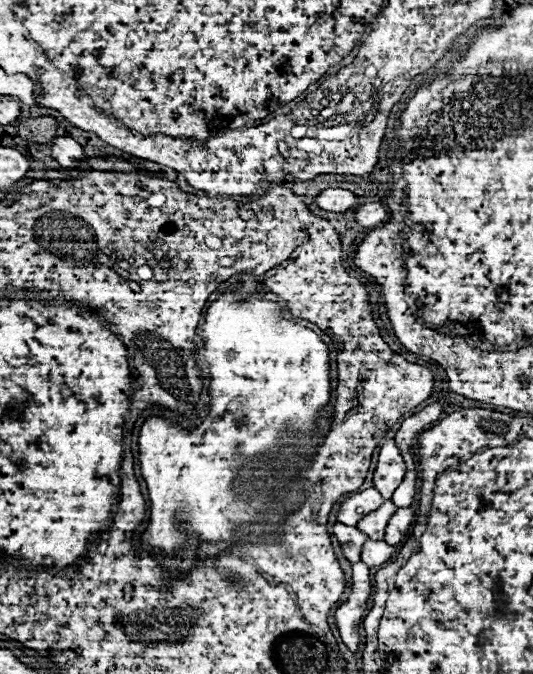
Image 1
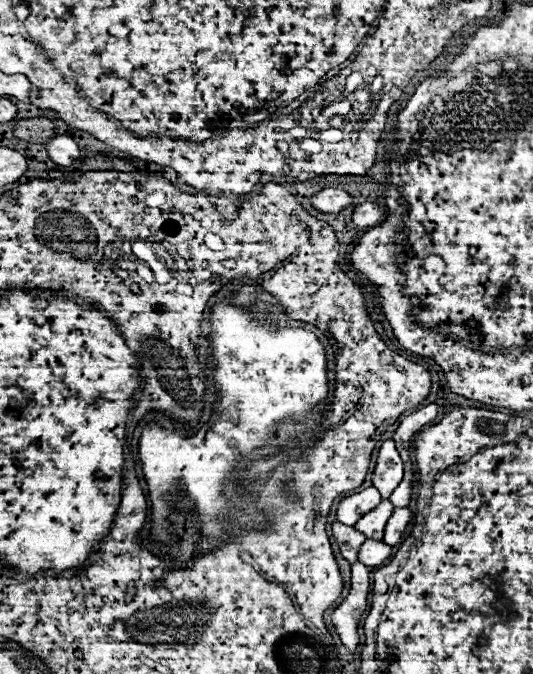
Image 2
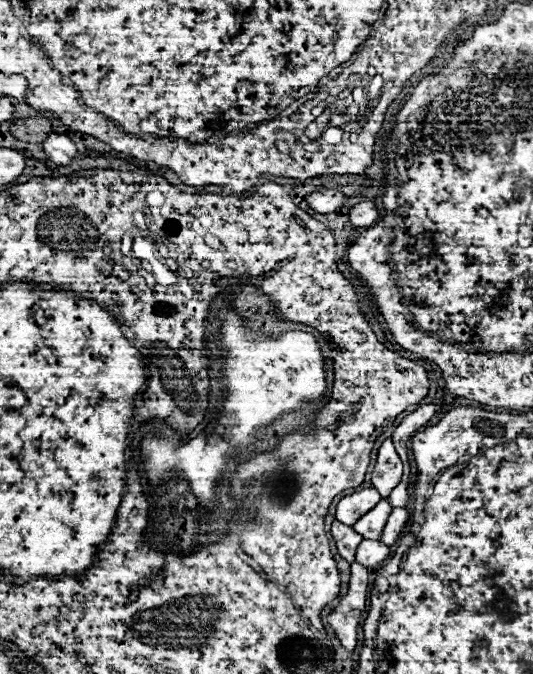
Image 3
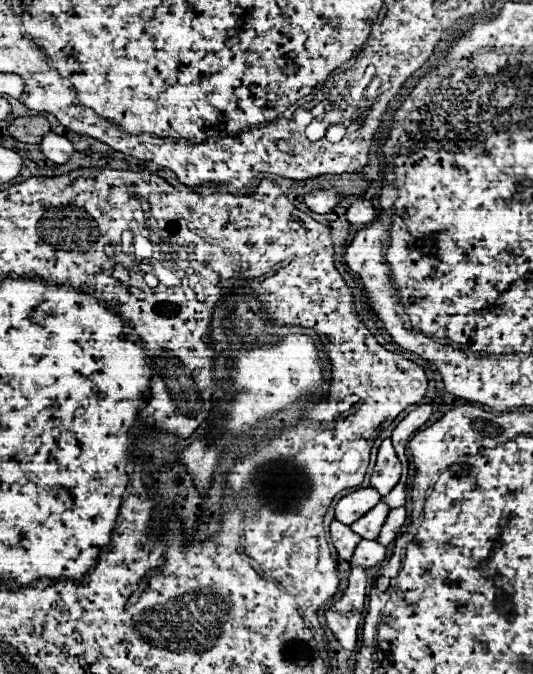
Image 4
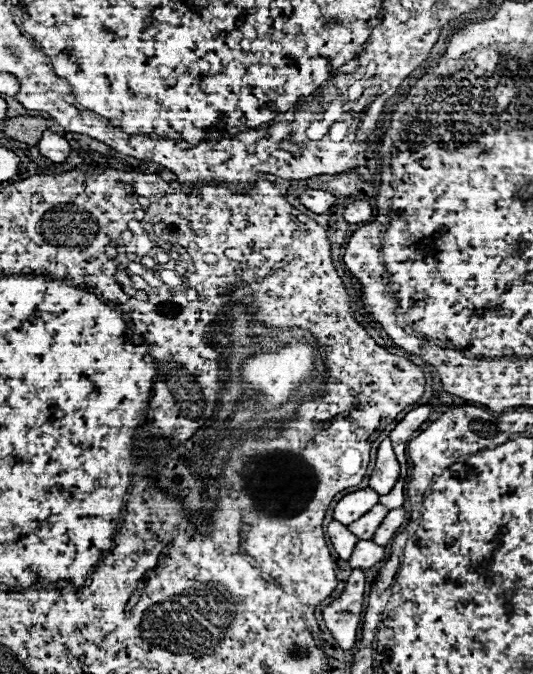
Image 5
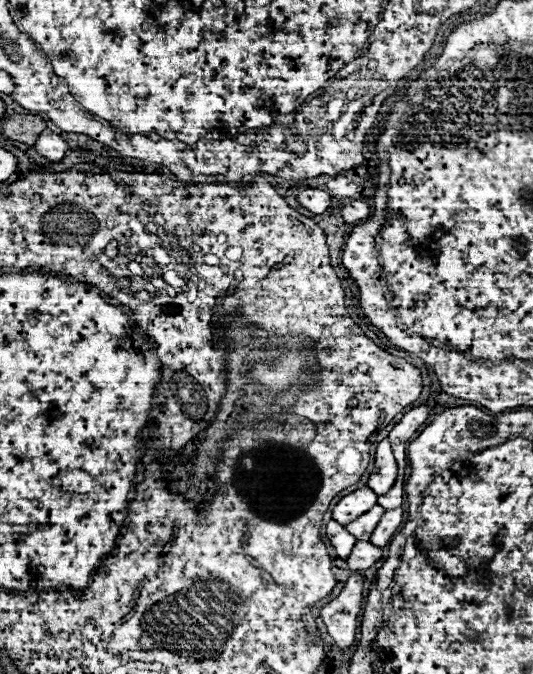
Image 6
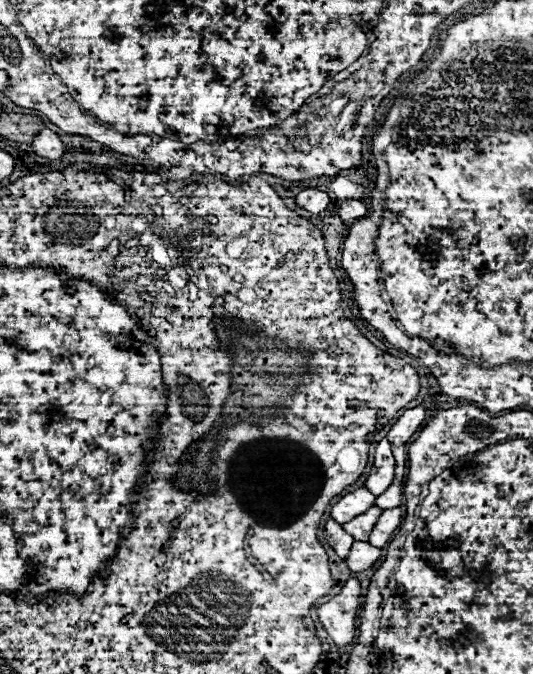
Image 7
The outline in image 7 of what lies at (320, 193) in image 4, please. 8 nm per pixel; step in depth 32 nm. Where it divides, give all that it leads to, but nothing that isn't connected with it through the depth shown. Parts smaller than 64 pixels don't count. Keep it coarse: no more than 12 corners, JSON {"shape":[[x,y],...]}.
{"shape":[[316,188],[296,194],[296,204],[312,214],[328,208],[330,196]]}

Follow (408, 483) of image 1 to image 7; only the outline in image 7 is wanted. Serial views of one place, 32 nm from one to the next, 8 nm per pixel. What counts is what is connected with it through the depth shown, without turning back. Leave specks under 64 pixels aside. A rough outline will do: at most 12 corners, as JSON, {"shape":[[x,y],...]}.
{"shape":[[394,480],[390,490],[376,498],[382,510],[402,504],[404,480]]}

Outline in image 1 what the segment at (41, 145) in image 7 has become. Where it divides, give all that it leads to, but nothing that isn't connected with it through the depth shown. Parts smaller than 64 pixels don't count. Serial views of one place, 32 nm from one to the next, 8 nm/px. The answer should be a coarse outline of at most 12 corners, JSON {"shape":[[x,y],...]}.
{"shape":[[70,136],[54,140],[52,156],[62,168],[74,168],[86,158]]}

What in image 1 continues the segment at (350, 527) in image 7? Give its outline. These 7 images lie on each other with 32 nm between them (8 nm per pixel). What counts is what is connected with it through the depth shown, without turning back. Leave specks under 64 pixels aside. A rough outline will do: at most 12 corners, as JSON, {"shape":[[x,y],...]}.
{"shape":[[384,500],[366,514],[356,528],[370,538],[384,540],[388,520],[396,506]]}

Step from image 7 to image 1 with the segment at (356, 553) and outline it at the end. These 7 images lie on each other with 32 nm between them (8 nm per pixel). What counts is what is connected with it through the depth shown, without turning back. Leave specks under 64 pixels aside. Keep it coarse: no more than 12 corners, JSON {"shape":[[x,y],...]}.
{"shape":[[368,540],[362,548],[362,562],[370,568],[382,566],[396,548],[384,540]]}

